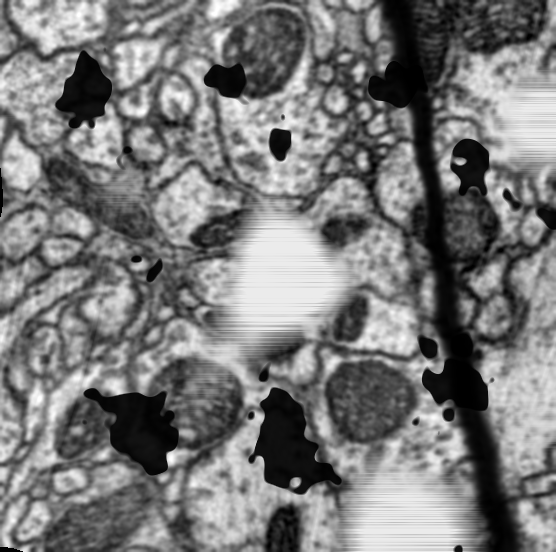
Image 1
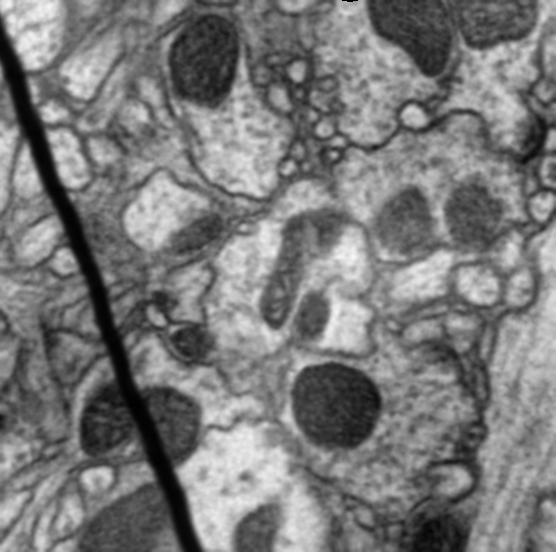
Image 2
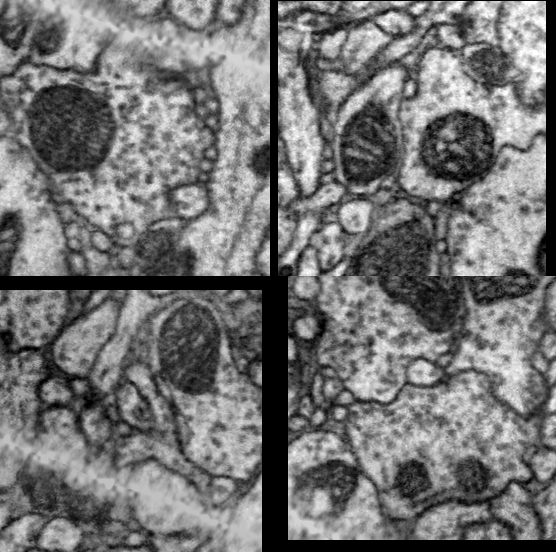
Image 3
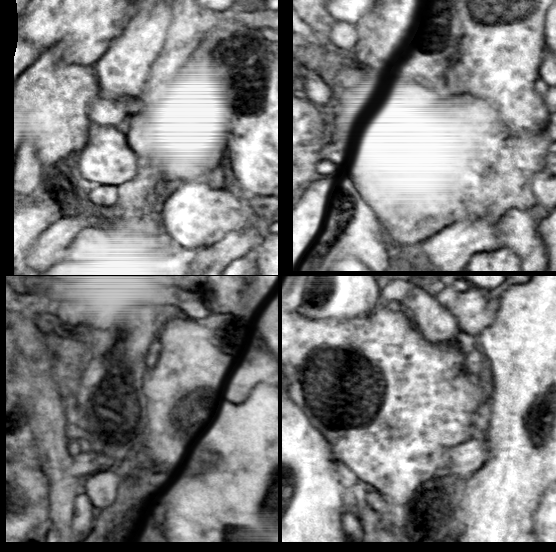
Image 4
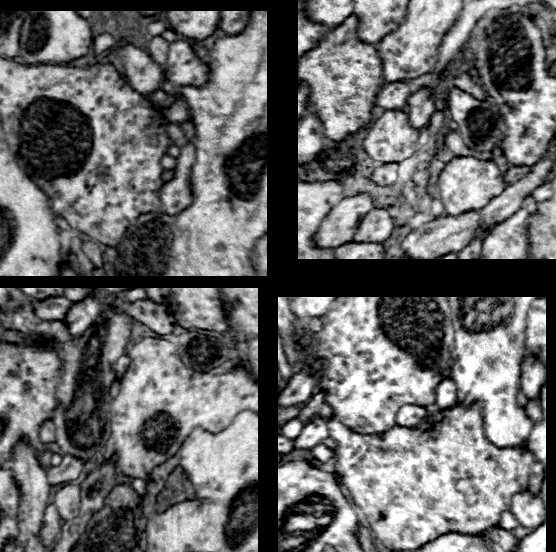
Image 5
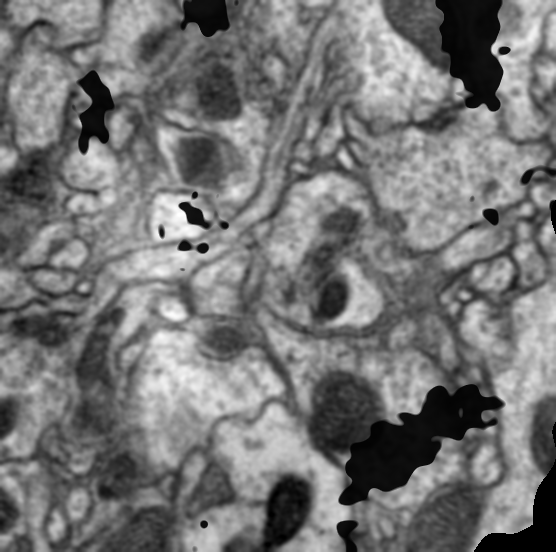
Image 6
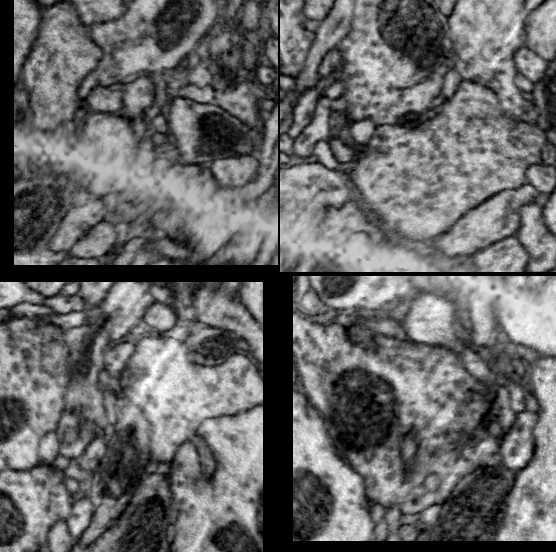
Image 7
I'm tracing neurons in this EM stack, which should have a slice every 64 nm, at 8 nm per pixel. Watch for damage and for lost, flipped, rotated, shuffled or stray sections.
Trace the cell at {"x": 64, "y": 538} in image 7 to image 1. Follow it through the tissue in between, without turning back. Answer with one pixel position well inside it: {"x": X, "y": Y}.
{"x": 33, "y": 525}

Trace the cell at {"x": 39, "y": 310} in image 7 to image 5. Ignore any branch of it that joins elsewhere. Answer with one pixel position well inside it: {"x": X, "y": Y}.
{"x": 25, "y": 320}

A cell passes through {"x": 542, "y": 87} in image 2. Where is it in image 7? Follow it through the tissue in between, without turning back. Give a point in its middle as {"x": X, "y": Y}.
{"x": 528, "y": 64}

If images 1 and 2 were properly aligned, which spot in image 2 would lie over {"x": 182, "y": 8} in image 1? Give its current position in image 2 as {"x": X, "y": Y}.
{"x": 127, "y": 20}

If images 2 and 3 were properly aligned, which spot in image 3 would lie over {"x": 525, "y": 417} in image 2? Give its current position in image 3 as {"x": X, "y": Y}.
{"x": 255, "y": 140}

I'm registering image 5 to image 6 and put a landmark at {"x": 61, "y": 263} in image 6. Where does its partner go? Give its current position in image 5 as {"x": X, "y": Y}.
{"x": 368, "y": 238}

